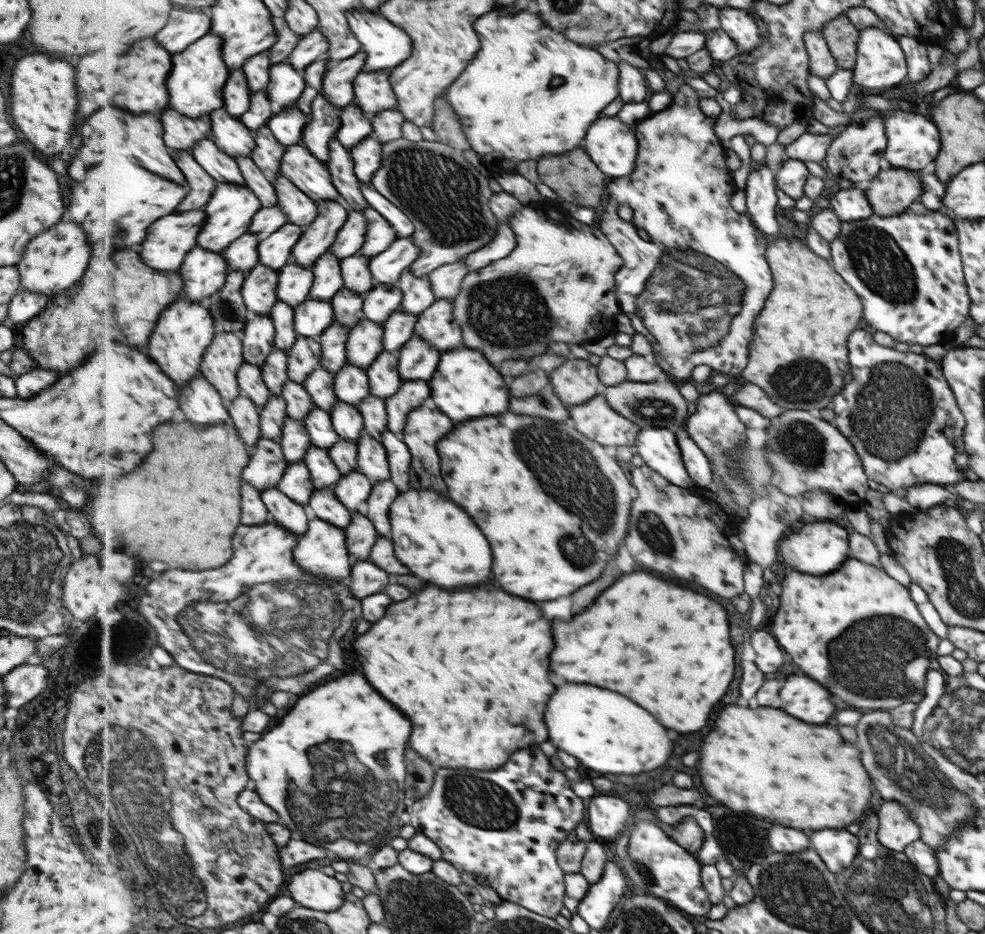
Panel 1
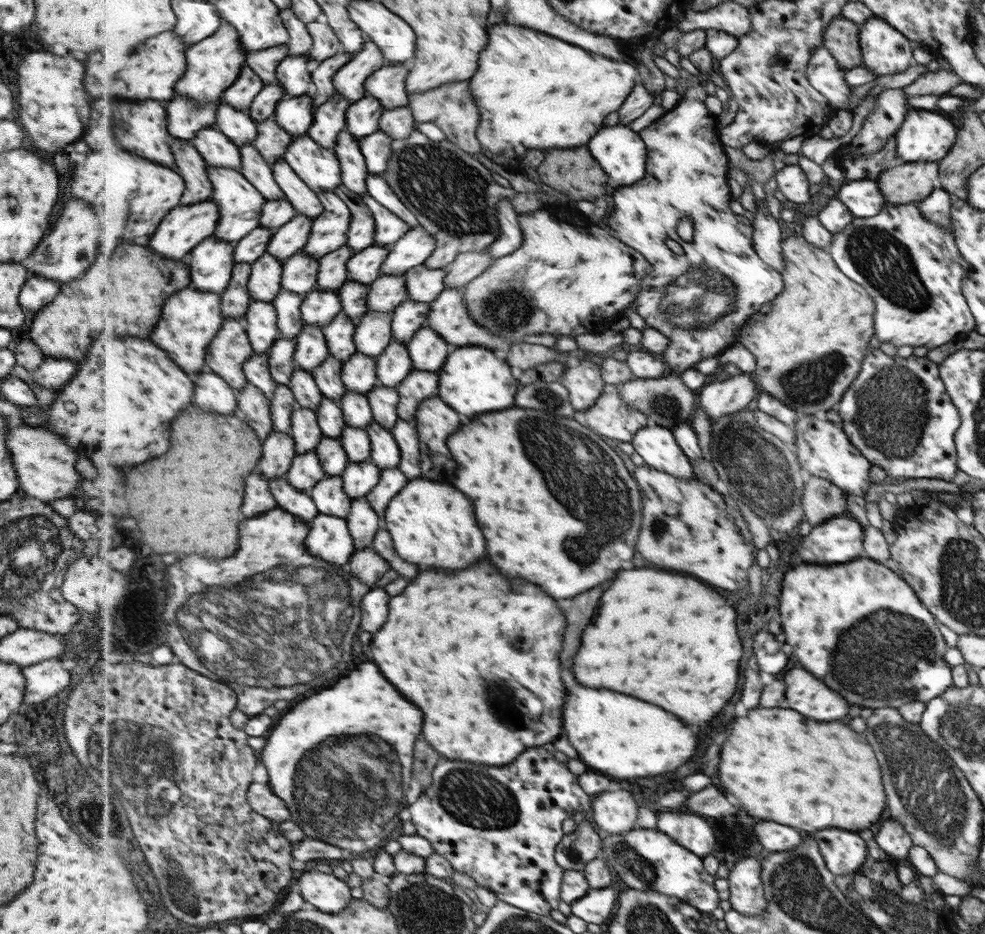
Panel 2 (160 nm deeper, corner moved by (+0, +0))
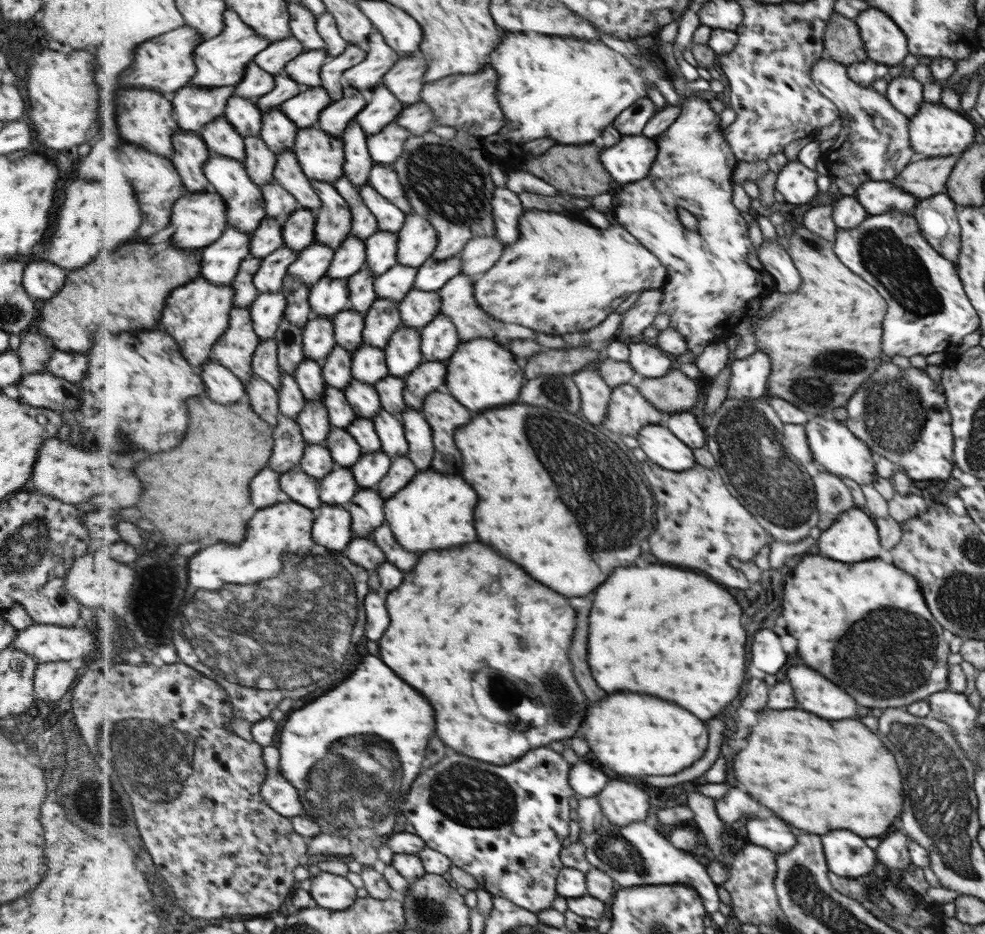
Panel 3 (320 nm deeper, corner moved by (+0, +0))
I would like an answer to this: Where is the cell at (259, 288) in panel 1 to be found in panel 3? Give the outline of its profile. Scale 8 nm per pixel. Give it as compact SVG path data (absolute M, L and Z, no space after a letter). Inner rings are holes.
M285 245L265 257L254 279L255 286L261 293L281 291L285 277L289 273L289 266L299 258L299 255L300 251Z

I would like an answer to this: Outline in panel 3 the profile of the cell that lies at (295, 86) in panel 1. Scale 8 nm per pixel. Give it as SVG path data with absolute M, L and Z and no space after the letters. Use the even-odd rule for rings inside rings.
M325 49L307 50L287 64L284 74L289 75L291 80L305 84L304 89L321 86L321 69L330 59Z

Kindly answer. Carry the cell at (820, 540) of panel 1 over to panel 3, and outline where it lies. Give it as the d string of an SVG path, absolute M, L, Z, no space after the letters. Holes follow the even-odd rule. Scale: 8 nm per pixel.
M857 506L838 516L817 540L811 542L811 547L819 548L821 556L839 562L859 562L873 556L877 558L881 542L878 528L871 518Z

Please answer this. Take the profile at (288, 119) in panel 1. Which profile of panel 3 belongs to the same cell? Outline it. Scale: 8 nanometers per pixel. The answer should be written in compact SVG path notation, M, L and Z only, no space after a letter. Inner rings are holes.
M317 86L306 88L299 96L285 101L279 109L299 128L309 128L318 126L321 114L332 103L329 92L323 86Z

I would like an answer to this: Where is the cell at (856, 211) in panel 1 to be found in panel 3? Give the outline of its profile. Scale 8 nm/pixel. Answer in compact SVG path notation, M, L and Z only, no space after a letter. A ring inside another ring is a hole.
M865 181L858 186L853 196L868 215L884 214L889 210L911 214L917 200L907 191L901 190L890 181Z

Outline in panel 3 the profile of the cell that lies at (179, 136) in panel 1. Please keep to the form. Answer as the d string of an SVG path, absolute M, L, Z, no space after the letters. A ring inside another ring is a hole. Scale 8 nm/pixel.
M237 85L221 88L201 88L185 86L175 94L177 124L183 131L200 132L205 124L224 117L229 99L233 97Z

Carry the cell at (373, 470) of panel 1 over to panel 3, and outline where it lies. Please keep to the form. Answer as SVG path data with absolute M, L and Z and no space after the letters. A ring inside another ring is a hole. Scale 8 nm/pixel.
M382 408L373 420L383 443L382 449L392 458L407 455L410 444L401 417Z

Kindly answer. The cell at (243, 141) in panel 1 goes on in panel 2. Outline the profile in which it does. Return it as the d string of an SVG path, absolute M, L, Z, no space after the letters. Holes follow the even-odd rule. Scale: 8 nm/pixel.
M226 102L218 109L215 127L221 129L221 132L239 147L251 145L258 135L258 124L249 113L237 110Z

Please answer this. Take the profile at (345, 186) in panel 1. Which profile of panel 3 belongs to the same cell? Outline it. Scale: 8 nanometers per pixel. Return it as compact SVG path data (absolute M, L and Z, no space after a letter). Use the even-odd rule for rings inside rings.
M356 119L349 124L342 135L345 142L345 175L358 187L369 184L375 163L369 154L368 135Z

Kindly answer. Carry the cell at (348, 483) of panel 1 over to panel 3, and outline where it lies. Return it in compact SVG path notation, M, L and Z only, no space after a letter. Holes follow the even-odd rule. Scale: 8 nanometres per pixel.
M383 449L374 453L363 453L352 466L353 474L361 489L377 487L388 476L394 459Z

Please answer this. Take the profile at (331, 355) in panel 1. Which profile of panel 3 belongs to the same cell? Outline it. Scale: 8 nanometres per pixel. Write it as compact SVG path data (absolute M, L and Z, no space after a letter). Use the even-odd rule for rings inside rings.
M349 309L336 314L334 317L335 338L339 345L355 352L364 342L366 313L357 309Z

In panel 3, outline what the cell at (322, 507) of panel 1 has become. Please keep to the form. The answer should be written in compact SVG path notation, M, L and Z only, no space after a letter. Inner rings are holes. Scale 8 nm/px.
M337 466L320 480L320 497L325 504L347 506L361 490L352 467Z

